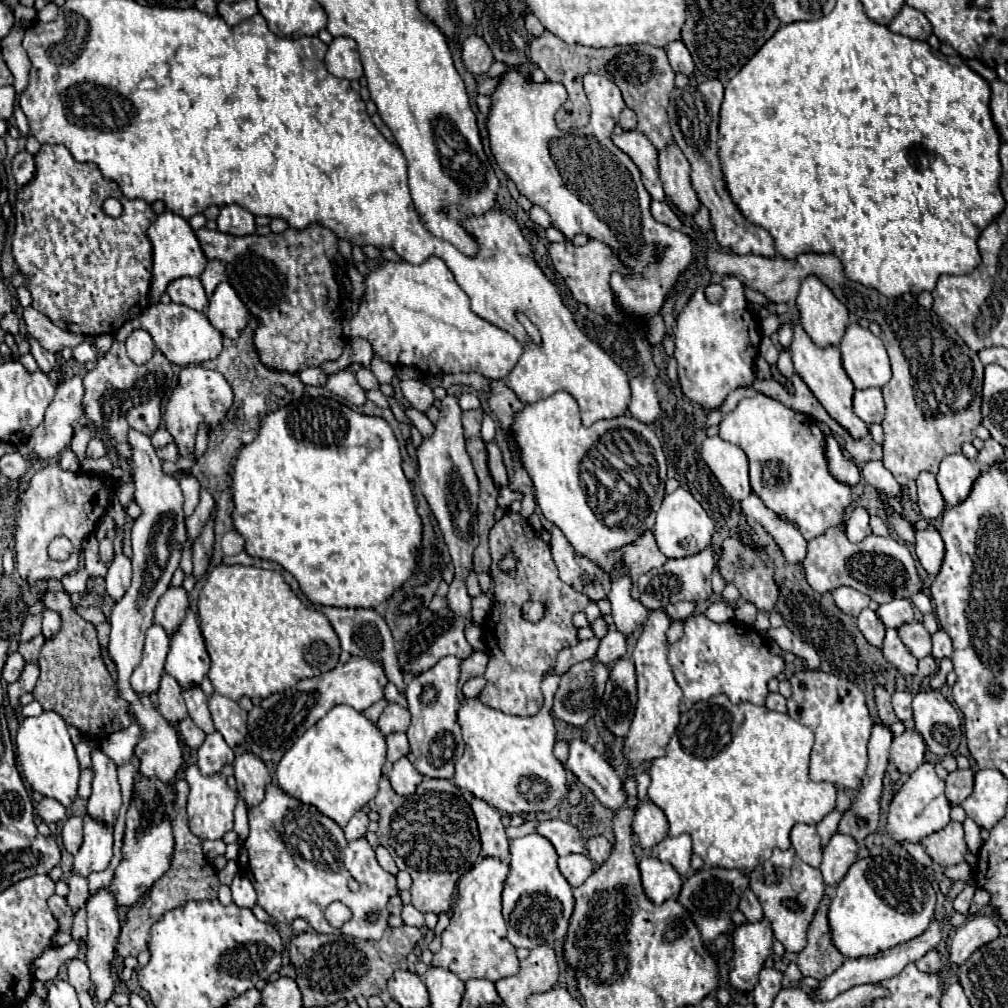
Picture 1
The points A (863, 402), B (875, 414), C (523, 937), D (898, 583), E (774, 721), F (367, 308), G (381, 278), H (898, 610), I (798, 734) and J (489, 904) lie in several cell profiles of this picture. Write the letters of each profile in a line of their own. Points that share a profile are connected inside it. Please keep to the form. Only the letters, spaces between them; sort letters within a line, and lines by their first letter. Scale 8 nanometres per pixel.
A B
C
D
E I
F G
H
J

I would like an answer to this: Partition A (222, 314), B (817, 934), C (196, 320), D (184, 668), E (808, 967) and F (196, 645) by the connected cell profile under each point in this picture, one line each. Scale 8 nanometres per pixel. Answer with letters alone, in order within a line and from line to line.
A
B E
C
D F

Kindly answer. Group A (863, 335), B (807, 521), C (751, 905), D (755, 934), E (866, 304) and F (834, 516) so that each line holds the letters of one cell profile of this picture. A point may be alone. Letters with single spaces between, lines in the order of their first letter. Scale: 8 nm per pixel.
A
B F
C
D
E

